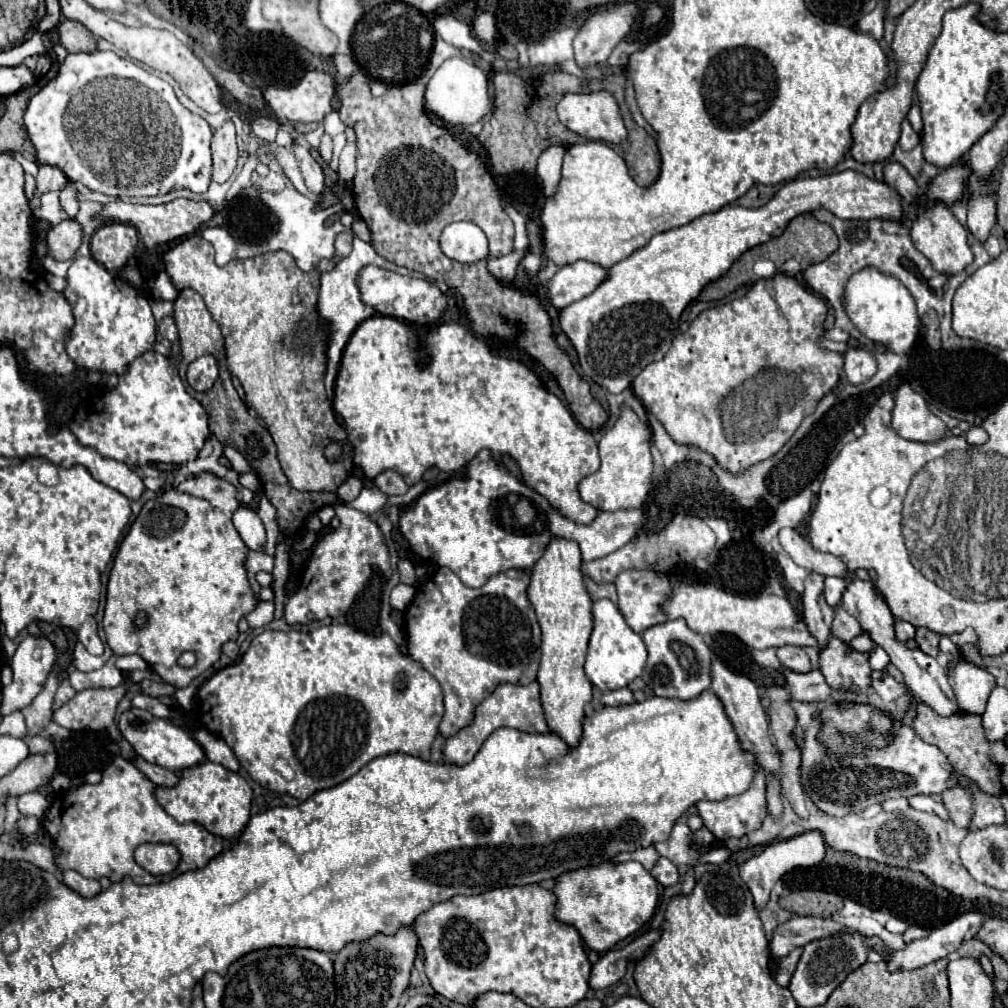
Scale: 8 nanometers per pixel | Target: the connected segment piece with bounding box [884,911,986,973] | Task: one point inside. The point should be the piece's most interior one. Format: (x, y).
(945, 939)

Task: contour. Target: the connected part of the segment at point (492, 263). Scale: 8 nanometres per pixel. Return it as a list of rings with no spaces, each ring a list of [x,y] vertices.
[[[514,251],[510,255],[498,257],[498,259],[488,259],[488,269],[492,275],[496,275],[500,281],[504,283],[512,283],[514,275],[516,275],[516,267],[520,263],[520,259],[524,257],[526,251]]]

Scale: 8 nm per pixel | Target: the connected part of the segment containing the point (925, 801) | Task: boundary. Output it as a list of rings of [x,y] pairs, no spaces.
[[[914,795],[908,799],[908,803],[918,809],[918,811],[926,811],[926,813],[934,813],[942,819],[948,821],[948,811],[944,809],[944,805],[940,801],[934,801],[930,795]]]

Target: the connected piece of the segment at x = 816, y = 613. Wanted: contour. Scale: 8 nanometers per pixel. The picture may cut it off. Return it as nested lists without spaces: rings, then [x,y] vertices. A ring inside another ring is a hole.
[[[810,573],[804,581],[804,621],[808,625],[808,631],[818,639],[818,649],[824,647],[824,643],[830,637],[830,623],[832,623],[832,607],[826,605],[824,599],[824,577],[820,573]]]

